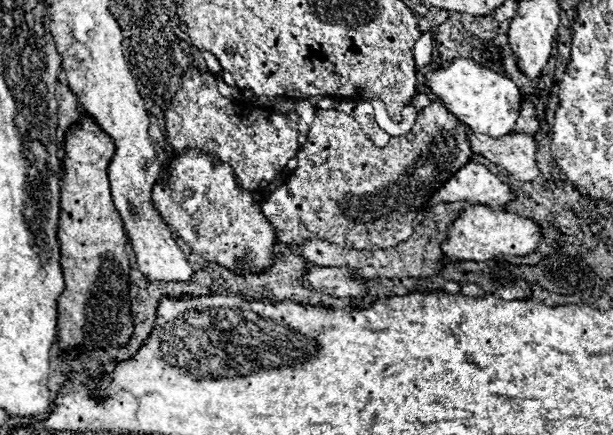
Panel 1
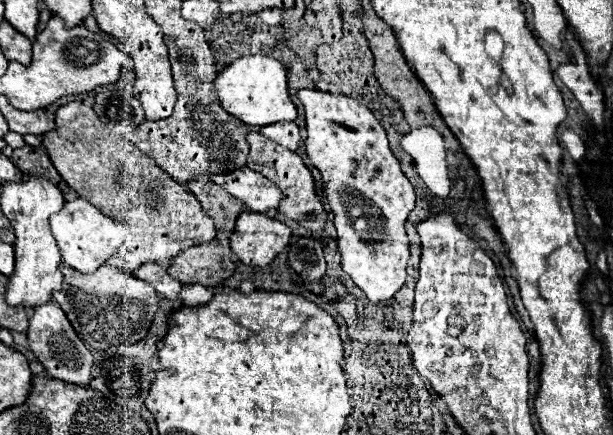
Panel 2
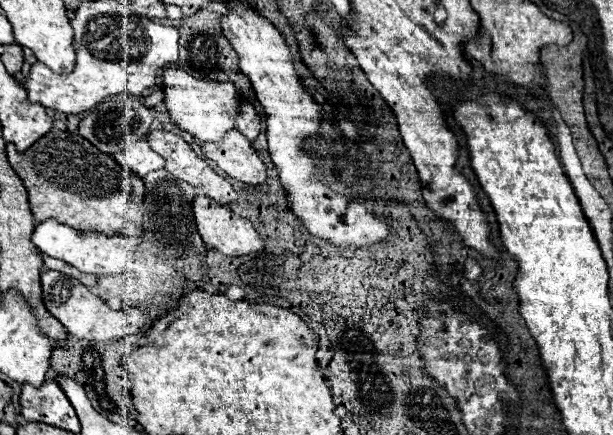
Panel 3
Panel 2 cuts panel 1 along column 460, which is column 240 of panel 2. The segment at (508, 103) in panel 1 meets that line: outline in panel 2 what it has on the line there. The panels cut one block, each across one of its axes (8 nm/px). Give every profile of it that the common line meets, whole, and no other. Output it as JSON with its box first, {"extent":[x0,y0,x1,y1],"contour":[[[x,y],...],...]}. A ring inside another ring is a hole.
{"extent":[214,56,296,126],"contour":[[[242,56],[230,62],[214,80],[216,96],[226,112],[236,116],[248,126],[268,126],[276,122],[296,120],[296,106],[288,96],[286,70],[270,56]]]}

